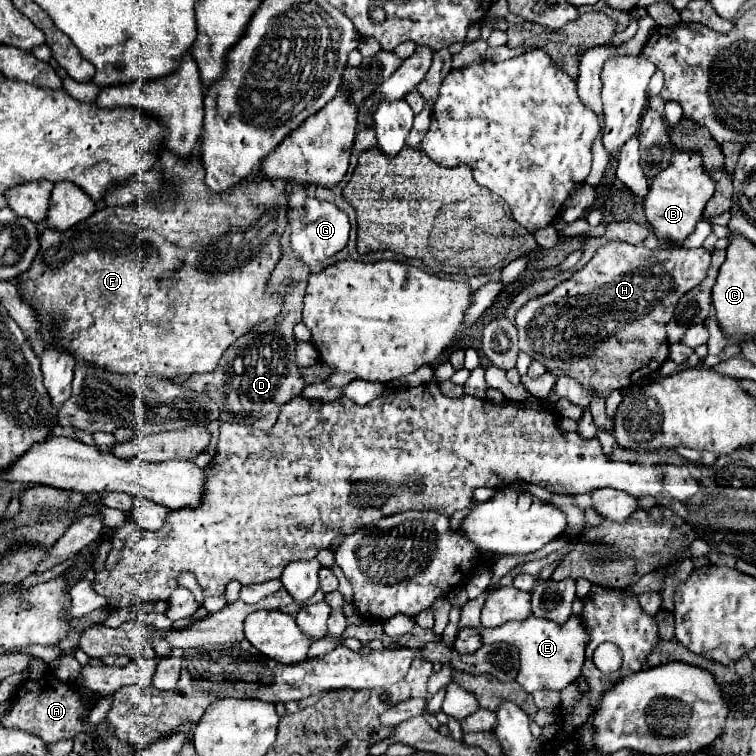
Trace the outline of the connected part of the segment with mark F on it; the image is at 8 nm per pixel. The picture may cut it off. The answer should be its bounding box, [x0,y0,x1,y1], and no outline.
[20,80,358,378]

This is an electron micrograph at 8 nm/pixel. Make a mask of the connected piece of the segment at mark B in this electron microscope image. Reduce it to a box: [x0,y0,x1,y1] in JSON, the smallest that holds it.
[644,152,716,242]

